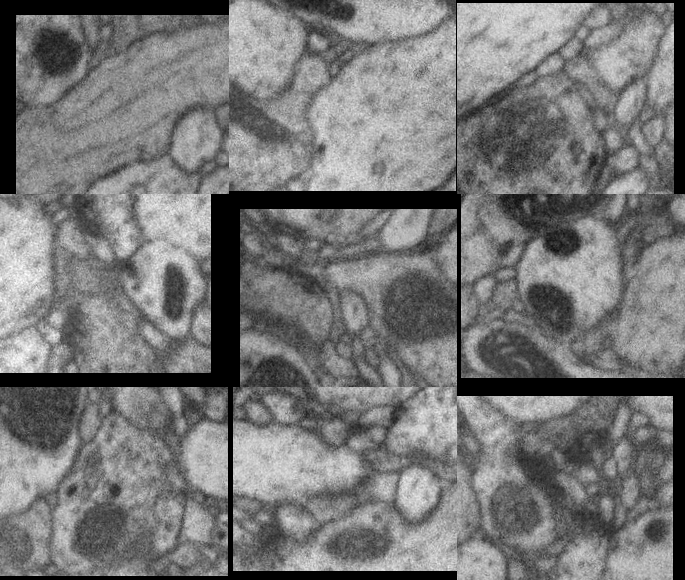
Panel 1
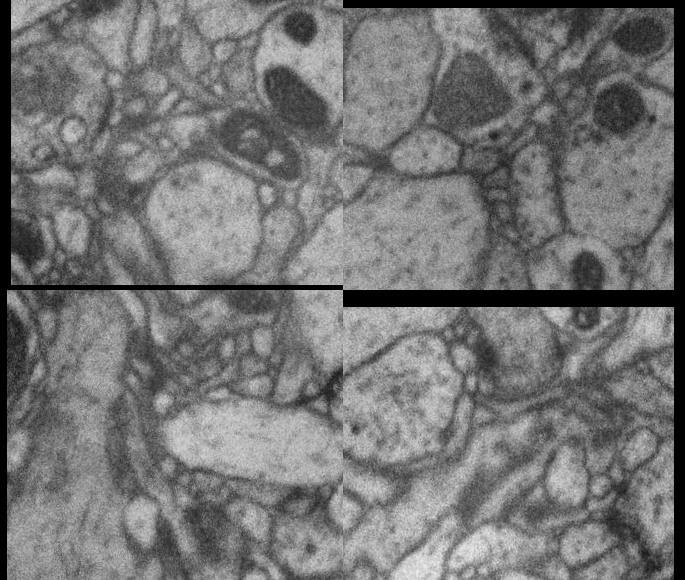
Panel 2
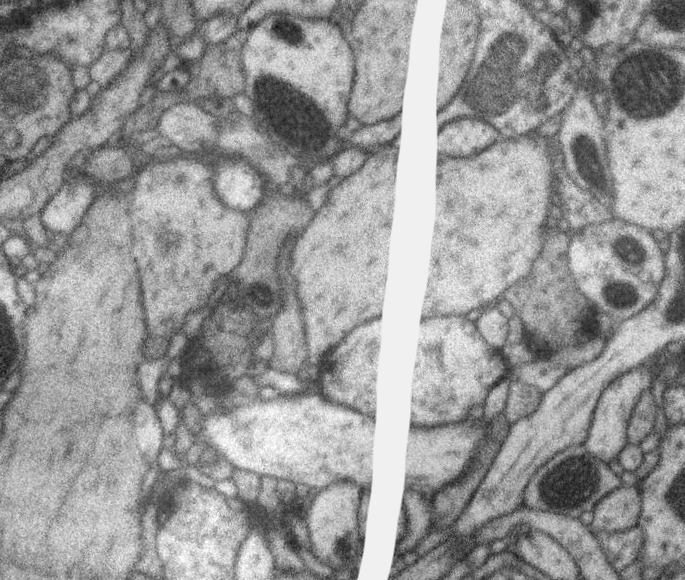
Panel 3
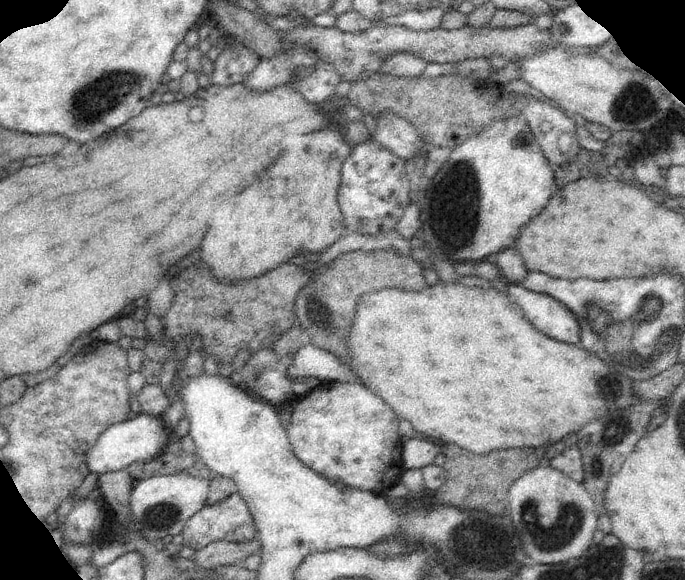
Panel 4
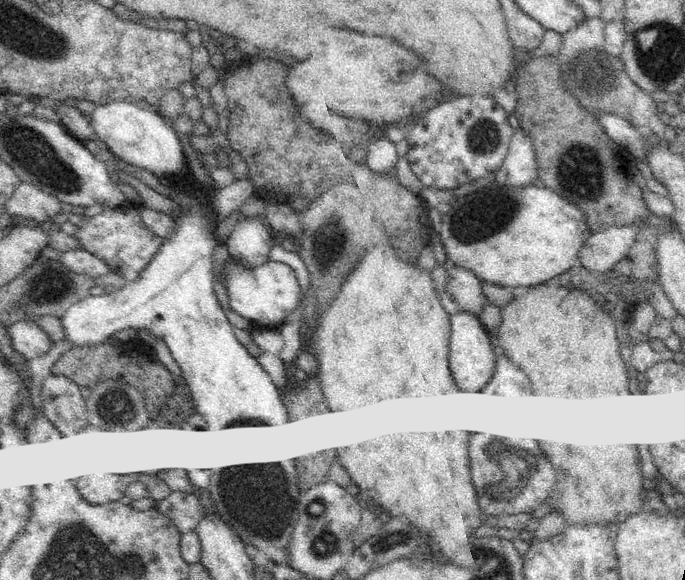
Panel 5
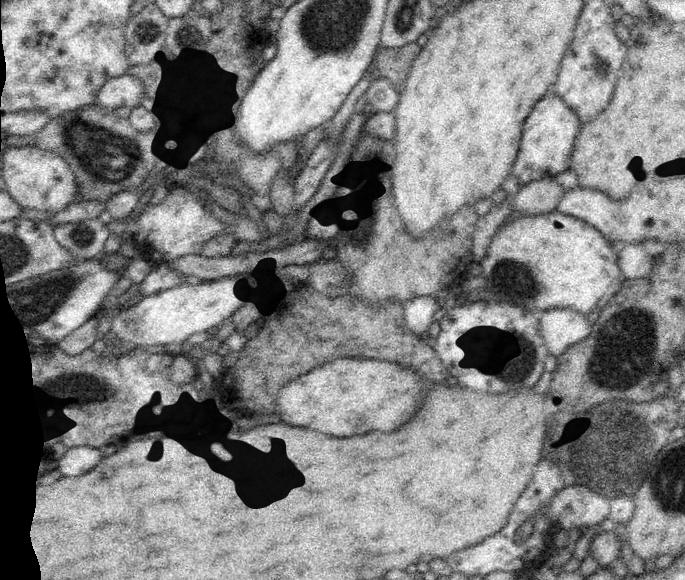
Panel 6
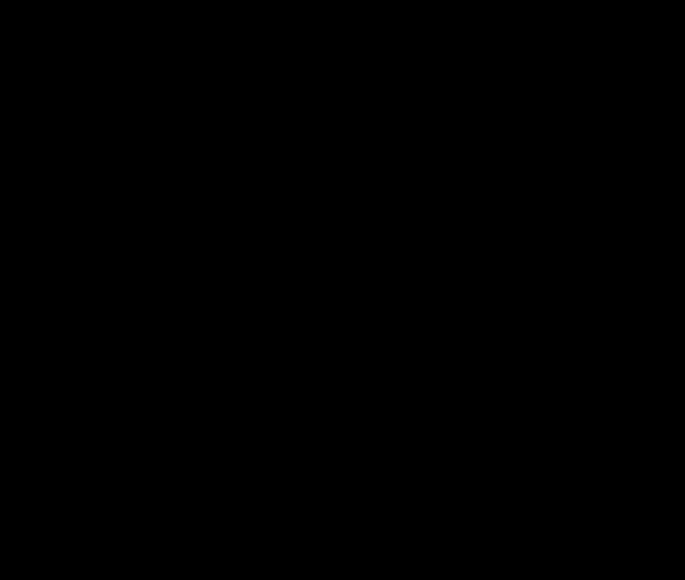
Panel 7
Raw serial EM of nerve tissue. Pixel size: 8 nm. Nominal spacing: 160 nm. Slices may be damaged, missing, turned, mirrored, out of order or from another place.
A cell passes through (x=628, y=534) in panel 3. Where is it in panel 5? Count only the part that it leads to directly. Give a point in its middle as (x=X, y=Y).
(x=63, y=403)

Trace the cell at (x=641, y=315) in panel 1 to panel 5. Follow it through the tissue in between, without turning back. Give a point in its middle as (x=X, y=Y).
(x=567, y=345)

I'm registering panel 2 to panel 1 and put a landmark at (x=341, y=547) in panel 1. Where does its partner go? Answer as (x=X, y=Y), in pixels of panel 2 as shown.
(x=278, y=523)

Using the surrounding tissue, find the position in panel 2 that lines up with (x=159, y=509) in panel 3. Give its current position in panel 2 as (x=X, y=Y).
(x=170, y=516)

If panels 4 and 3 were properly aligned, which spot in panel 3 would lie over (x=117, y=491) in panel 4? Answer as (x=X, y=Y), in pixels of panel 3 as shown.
(x=294, y=571)

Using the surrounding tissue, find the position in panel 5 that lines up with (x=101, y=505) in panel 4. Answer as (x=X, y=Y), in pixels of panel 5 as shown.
(x=57, y=134)

